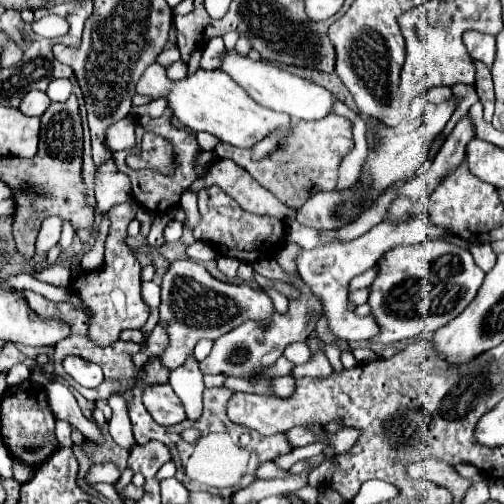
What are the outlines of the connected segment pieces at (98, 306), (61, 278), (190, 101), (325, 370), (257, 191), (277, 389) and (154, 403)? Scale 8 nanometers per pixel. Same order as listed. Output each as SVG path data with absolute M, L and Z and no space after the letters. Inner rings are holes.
M119 203L115 207L111 207L107 211L107 219L109 219L109 239L105 241L105 271L91 271L91 273L85 273L81 277L77 277L73 281L73 291L83 299L83 303L93 311L93 317L91 317L91 327L89 331L93 335L89 335L89 339L93 341L93 345L97 347L107 347L111 343L115 343L119 339L119 333L125 331L125 329L139 329L145 325L147 317L149 317L149 309L147 305L143 303L141 299L141 265L139 261L135 259L135 253L125 245L125 235L127 235L127 225L129 221L135 217L135 207L131 203Z
M55 263L55 265L47 267L47 269L37 271L35 277L39 281L45 281L45 283L51 283L51 285L57 285L57 287L65 287L69 283L69 279L71 279L71 269Z
M153 63L145 69L143 77L139 79L137 93L151 99L167 99L167 107L171 109L173 117L177 117L185 127L189 127L191 131L209 131L217 139L237 147L253 147L267 133L271 133L277 127L287 127L291 121L285 113L277 113L257 105L237 83L231 83L231 77L223 71L197 69L185 79L173 81L167 77L163 65Z
M317 353L309 359L309 363L301 365L301 367L295 367L289 375L293 379L297 377L313 377L313 379L321 379L321 377L329 377L329 373L333 373L333 367L331 363L327 361L327 357L323 353Z
M215 159L213 165L209 165L209 171L205 171L205 177L197 177L197 181L185 189L185 191L201 191L205 187L217 185L227 195L231 195L245 211L259 213L259 215L271 215L279 217L283 221L289 221L293 217L293 209L283 205L273 193L269 193L265 187L261 187L247 169L237 167L235 161L229 159Z
M273 377L271 387L275 397L291 397L295 393L295 381L291 377Z
M169 383L147 387L143 391L143 403L151 417L161 425L175 425L185 419L183 405Z

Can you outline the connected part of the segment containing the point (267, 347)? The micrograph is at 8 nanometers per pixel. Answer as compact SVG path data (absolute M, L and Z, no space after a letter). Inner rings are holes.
M275 259L257 261L257 263L253 263L253 269L255 269L259 275L263 275L263 277L279 279L279 281L287 281L287 283L297 285L297 287L301 289L301 297L289 301L289 313L287 313L287 315L275 313L275 317L273 317L273 321L269 323L267 329L261 329L261 327L259 327L257 323L253 323L253 321L245 321L243 325L235 327L233 331L225 333L221 339L217 339L217 341L213 343L211 353L199 363L203 373L223 373L223 375L231 375L231 377L247 377L247 379L251 379L255 371L261 371L261 369L273 365L273 363L283 355L283 349L285 349L289 343L305 341L305 339L313 333L313 327L315 327L317 319L321 317L321 303L317 301L317 297L309 291L309 287L307 287L301 279L291 279L291 277L287 277L287 275L281 271L281 267L277 265Z

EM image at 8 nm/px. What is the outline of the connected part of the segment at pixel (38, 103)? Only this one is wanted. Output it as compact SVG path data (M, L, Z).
M29 91L29 93L23 97L19 109L21 109L25 115L37 115L37 117L41 117L41 115L45 113L45 109L49 107L49 103L51 103L51 101L49 101L47 93L43 93L43 91Z

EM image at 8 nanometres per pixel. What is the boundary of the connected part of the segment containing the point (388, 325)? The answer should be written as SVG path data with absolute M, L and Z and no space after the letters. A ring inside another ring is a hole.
M425 241L417 245L399 245L383 253L377 261L377 279L371 283L369 291L369 305L371 315L381 327L381 333L373 337L373 343L395 343L405 339L421 339L441 329L445 323L455 319L477 295L477 289L483 283L485 273L475 265L471 253L463 247L457 247L449 241Z

